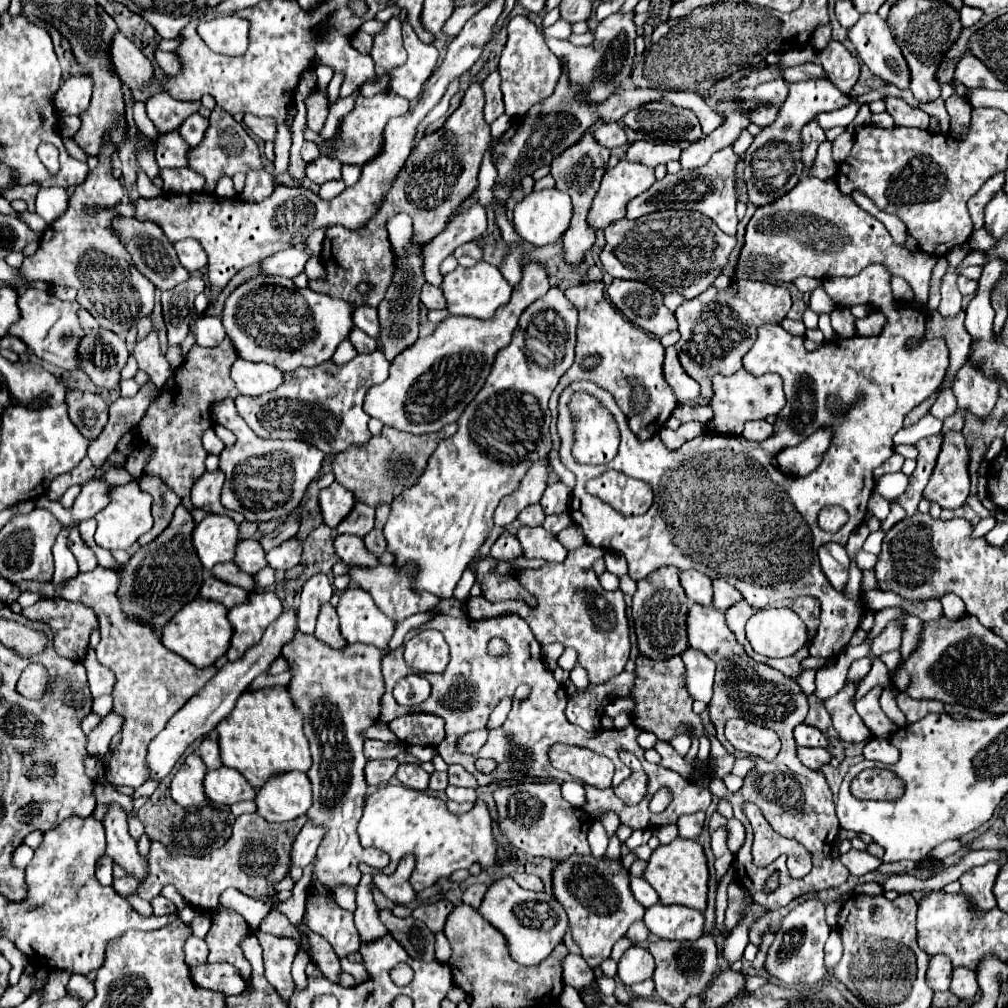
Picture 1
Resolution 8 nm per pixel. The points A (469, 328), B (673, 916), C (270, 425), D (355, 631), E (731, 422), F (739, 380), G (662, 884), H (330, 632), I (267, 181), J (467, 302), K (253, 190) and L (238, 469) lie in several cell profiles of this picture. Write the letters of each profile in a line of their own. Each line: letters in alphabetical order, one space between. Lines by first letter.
A
B
C
D
E F
G
H
I K
J
L

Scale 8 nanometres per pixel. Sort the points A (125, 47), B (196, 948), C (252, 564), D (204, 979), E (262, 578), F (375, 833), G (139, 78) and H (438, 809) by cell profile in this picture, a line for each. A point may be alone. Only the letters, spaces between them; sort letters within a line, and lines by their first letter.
A G
B
C
D
E
F H

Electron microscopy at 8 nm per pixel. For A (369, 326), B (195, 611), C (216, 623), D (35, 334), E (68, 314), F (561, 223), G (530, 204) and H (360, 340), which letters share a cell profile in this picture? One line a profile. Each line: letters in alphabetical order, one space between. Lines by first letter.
A
B C
D E
F G
H

